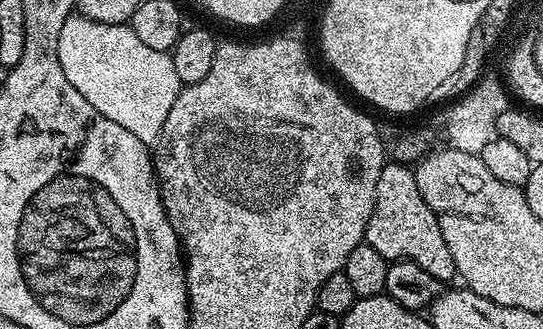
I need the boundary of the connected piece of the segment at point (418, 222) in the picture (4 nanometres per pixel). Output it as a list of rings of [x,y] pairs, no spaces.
[[[384,164],[381,179],[377,179],[377,195],[373,203],[373,215],[367,224],[365,241],[373,247],[373,251],[381,251],[389,263],[412,261],[417,263],[417,267],[425,267],[433,279],[444,283],[456,280],[453,251],[449,251],[449,243],[445,243],[445,235],[441,235],[436,213],[429,203],[425,203],[421,191],[417,191],[415,171],[410,164]]]

